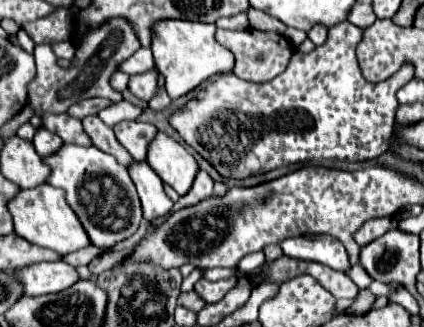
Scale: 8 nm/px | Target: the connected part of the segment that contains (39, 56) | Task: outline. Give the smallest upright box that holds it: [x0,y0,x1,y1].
[28,17,140,117]

